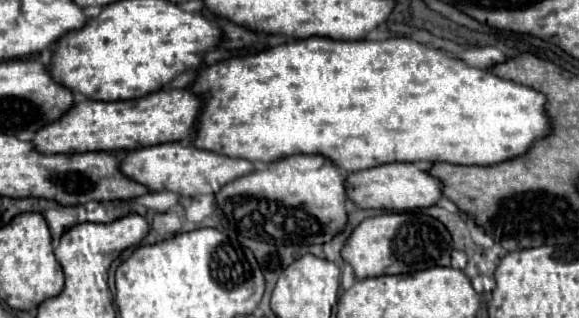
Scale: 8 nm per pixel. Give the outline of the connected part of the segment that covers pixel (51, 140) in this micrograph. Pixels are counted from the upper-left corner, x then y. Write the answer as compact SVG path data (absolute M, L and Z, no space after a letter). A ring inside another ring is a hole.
M161 89L131 101L81 101L61 115L55 123L41 127L31 143L35 151L49 153L87 153L87 151L133 151L149 145L183 141L195 133L201 101L187 89Z

